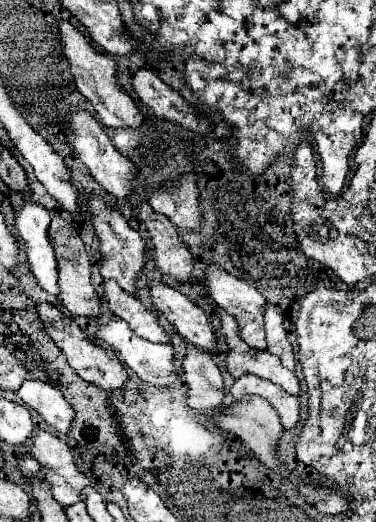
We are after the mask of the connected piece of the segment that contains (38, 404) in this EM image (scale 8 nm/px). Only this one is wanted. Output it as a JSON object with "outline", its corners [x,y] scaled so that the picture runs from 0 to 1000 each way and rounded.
{"outline":[[[77,726],[61,730],[45,757],[61,764],[72,780],[93,784],[136,818],[146,818],[162,830],[184,826],[194,784],[146,741],[98,726]]]}

